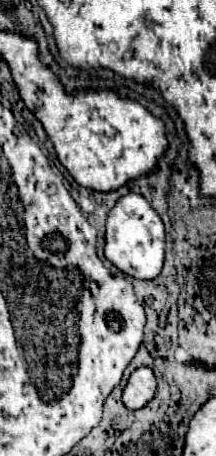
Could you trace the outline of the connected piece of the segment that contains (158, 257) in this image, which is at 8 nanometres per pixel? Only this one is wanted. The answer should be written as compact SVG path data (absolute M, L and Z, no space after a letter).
M129 193L117 201L107 217L105 257L123 273L135 279L159 277L165 263L165 225L159 213L149 205L143 195Z

